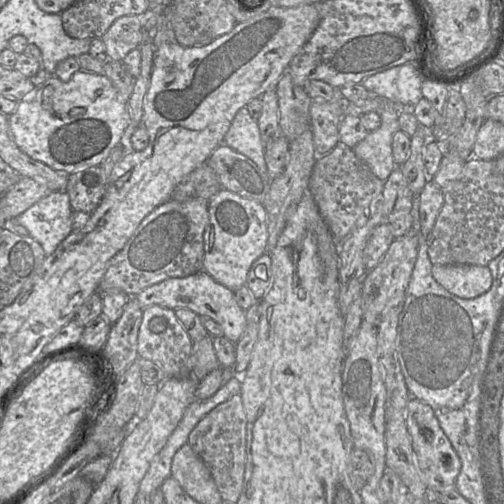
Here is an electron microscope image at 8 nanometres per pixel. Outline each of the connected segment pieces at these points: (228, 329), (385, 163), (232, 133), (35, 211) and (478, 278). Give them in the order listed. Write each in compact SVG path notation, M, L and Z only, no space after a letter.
M200 271L182 278L169 278L153 284L136 296L141 308L160 305L170 309L187 308L199 316L207 316L220 324L224 336L237 343L246 328L245 311L236 302L234 291L215 281L207 272Z
M382 111L380 127L369 132L353 148L357 158L381 181L385 181L396 167L392 155L392 138L398 130L399 115Z
M247 106L236 113L224 136L223 144L247 156L262 172L267 172L259 125L257 120L250 116Z
M65 191L51 192L13 218L12 223L25 227L47 257L72 232L72 213L69 195Z
M432 265L431 274L445 290L464 299L483 294L492 283L491 272L486 265Z

